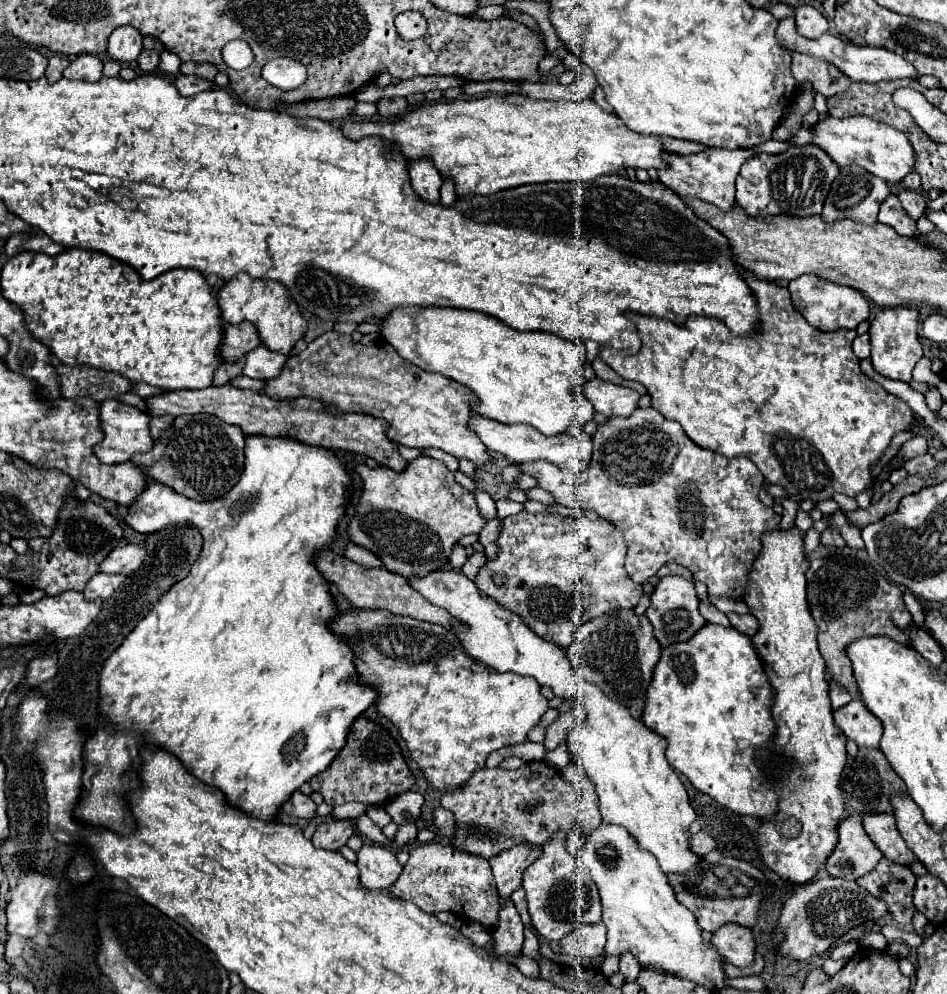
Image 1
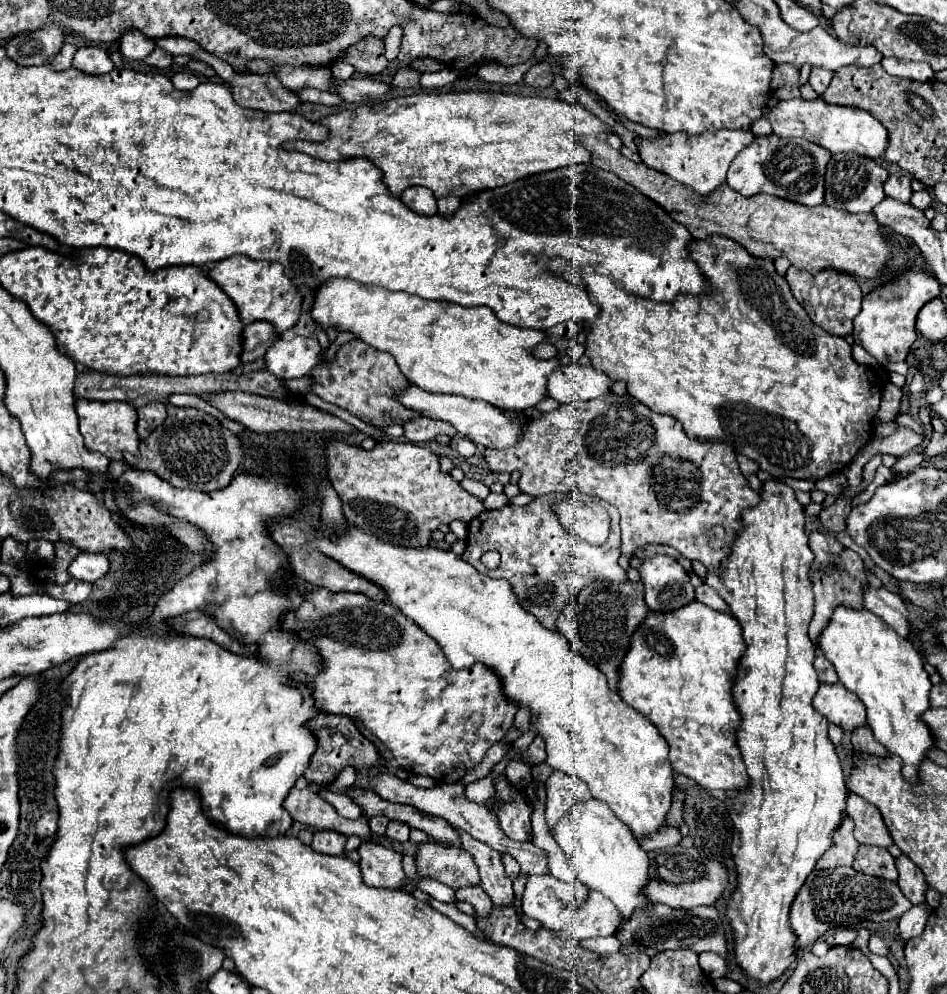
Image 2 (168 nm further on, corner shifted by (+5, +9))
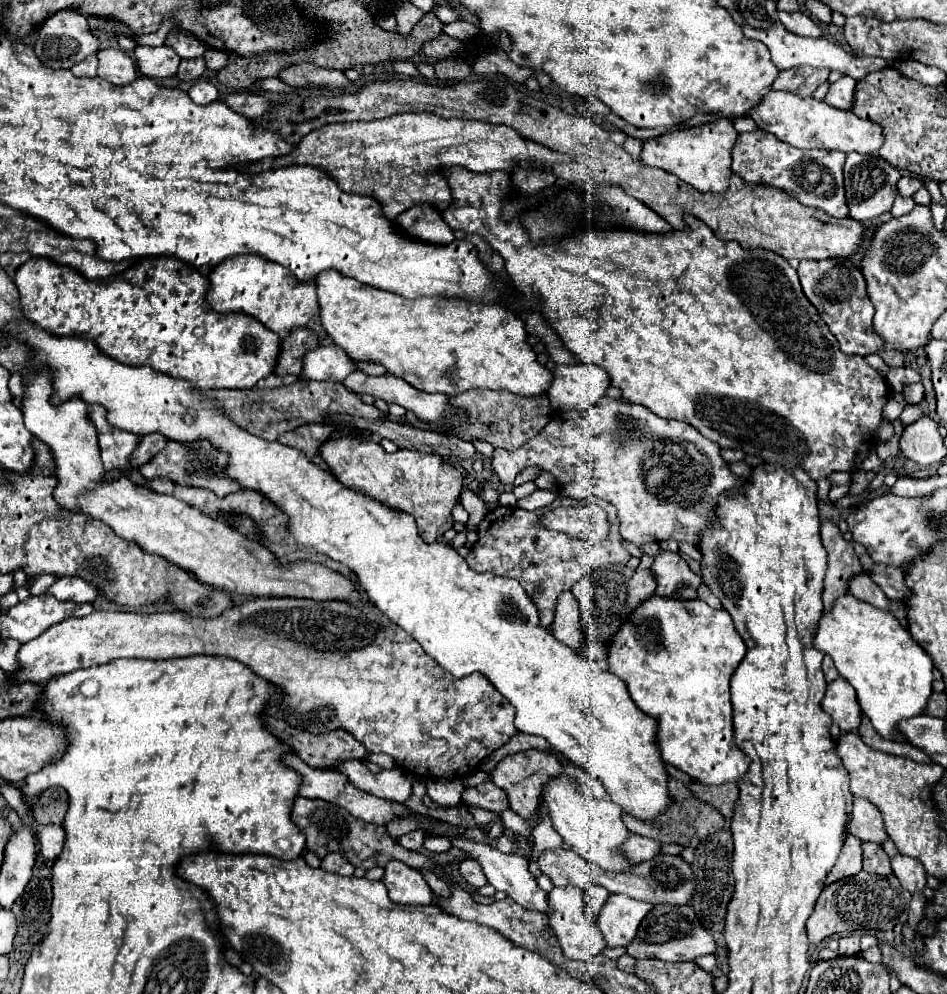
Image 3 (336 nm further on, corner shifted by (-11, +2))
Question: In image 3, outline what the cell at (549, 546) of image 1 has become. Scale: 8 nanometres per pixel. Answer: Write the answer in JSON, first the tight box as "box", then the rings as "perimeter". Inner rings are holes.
{"box":[466,505,630,627],"perimeter":[[[498,505],[494,511],[488,511],[488,515],[478,525],[478,541],[466,557],[466,563],[474,571],[490,571],[494,575],[516,579],[534,601],[542,627],[552,623],[558,595],[566,589],[572,589],[572,585],[580,581],[584,573],[602,565],[626,565],[630,559],[630,553],[620,543],[622,537],[618,533],[614,509],[610,513],[608,539],[600,543],[588,543],[566,533],[540,529],[540,525],[536,525],[536,517],[550,509],[549,506],[538,511],[526,511],[520,507]]]}

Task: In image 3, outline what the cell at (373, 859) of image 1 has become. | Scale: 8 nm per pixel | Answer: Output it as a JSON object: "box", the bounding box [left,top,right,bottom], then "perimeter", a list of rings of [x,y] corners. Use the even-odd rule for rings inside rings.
{"box":[382,861,432,905],"perimeter":[[[390,861],[386,865],[386,875],[382,881],[388,887],[390,899],[398,905],[432,903],[432,889],[424,881],[422,873],[400,861]]]}

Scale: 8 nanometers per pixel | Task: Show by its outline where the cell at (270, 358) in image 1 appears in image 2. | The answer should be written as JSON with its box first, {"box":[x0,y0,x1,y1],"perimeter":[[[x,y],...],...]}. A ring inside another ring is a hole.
{"box":[264,336,320,380],"perimeter":[[[298,336],[294,340],[278,338],[266,350],[264,370],[282,380],[302,378],[312,370],[312,366],[316,366],[318,354],[320,354],[320,344],[316,336],[310,338]]]}

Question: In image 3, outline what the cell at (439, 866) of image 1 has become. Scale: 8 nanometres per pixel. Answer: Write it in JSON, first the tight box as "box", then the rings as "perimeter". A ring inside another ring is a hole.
{"box":[460,859,486,887],"perimeter":[[[464,859],[460,863],[460,875],[472,885],[472,887],[482,887],[486,885],[486,877],[482,873],[482,867],[476,859]]]}

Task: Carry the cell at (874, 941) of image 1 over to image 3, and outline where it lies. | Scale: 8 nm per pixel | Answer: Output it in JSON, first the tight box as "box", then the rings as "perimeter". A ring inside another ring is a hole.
{"box":[838,935,860,955],"perimeter":[[[844,935],[838,939],[840,947],[838,947],[838,953],[840,955],[856,955],[860,953],[860,939],[856,935]]]}

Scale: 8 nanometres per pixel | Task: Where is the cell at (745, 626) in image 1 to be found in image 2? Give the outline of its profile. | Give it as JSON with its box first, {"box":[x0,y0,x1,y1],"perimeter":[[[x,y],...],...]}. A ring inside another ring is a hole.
{"box":[696,584,730,614],"perimeter":[[[702,584],[702,586],[696,588],[696,600],[704,602],[706,606],[710,606],[710,608],[714,608],[714,610],[728,612],[728,614],[730,614],[730,606],[726,606],[724,600],[722,600],[710,586],[706,586],[706,584]]]}

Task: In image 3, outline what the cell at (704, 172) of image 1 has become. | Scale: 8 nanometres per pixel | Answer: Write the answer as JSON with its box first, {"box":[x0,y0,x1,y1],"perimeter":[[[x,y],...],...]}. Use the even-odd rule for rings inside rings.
{"box":[642,119,738,193],"perimeter":[[[718,119],[708,125],[696,125],[682,131],[664,133],[660,137],[648,139],[642,145],[642,161],[650,167],[660,167],[678,179],[686,181],[698,191],[714,191],[720,193],[728,189],[730,179],[730,163],[732,163],[732,145],[736,141],[738,133],[732,127],[732,121]]]}

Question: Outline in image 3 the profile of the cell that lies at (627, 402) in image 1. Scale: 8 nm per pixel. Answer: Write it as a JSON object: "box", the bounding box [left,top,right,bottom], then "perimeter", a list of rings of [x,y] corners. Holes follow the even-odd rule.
{"box":[546,363,610,411],"perimeter":[[[592,363],[556,365],[550,373],[552,385],[546,395],[554,411],[588,409],[596,405],[610,387],[608,373]]]}

